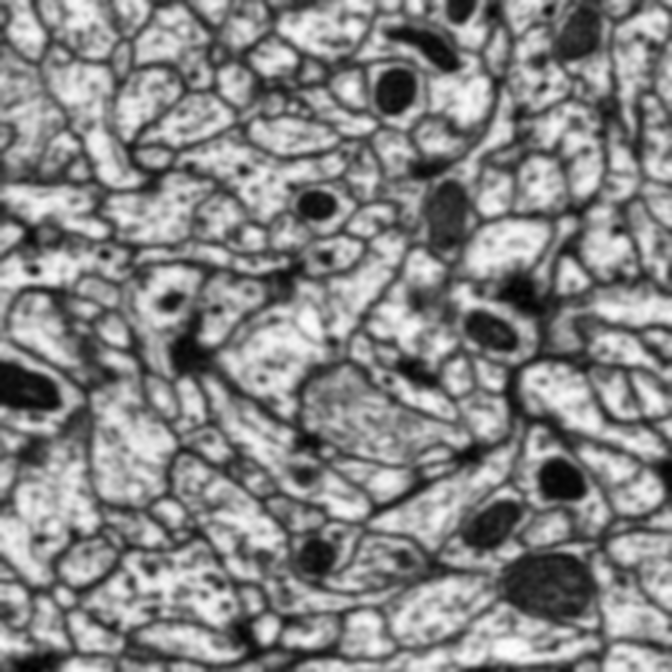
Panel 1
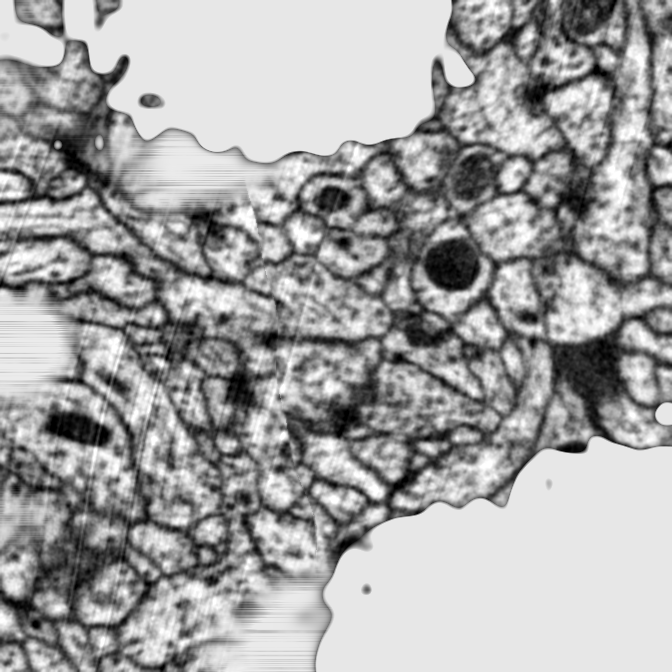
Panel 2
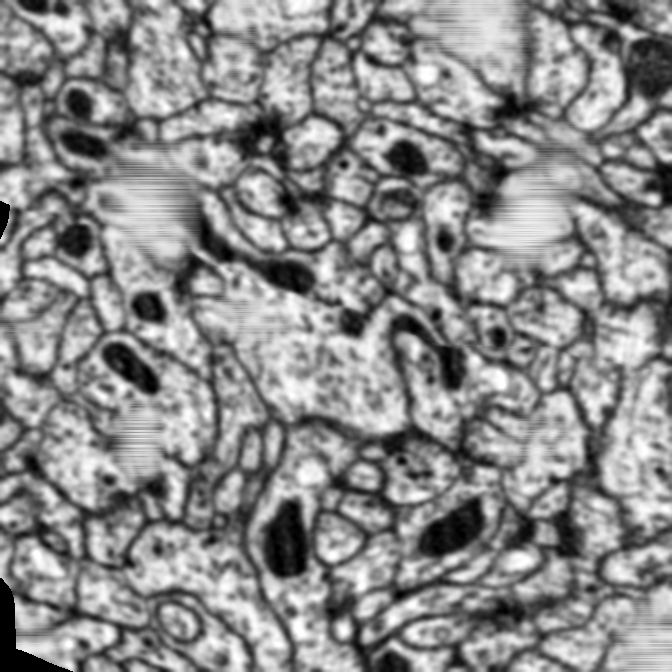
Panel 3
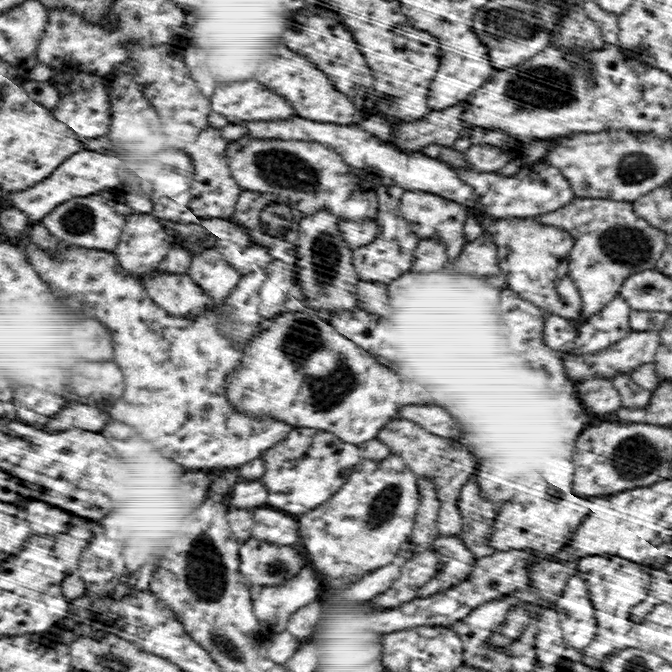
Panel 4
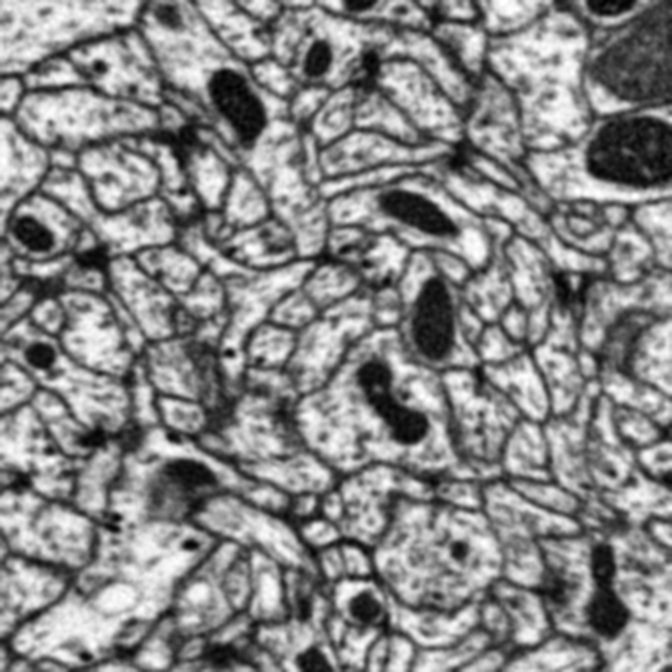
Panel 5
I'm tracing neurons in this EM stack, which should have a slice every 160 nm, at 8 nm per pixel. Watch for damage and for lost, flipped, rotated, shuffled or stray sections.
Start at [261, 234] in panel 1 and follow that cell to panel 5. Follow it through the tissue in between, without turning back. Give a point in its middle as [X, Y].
[292, 310]

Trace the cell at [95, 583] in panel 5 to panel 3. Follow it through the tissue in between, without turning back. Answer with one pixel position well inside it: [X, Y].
[108, 538]

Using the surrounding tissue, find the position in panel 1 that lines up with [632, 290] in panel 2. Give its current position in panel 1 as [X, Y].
[627, 315]

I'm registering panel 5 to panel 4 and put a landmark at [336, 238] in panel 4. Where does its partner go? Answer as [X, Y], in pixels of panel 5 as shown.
[447, 267]

